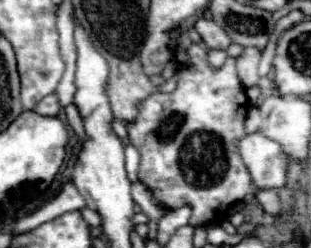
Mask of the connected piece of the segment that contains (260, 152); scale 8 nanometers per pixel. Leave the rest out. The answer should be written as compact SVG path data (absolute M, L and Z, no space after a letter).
M250 133L240 139L238 151L250 169L256 187L284 187L288 177L288 161L280 153L280 145L262 133Z

